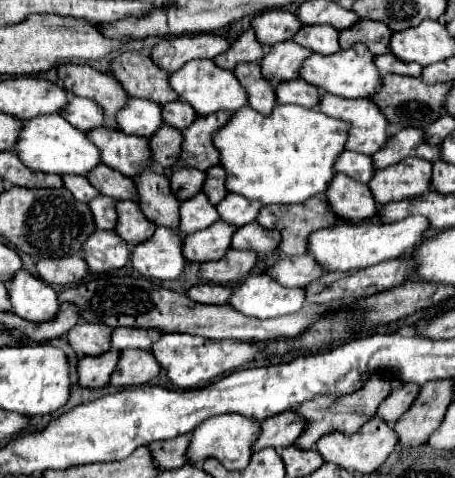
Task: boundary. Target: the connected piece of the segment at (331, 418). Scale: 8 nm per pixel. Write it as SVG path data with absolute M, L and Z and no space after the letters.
M375 373L371 375L361 389L341 395L341 397L333 397L333 395L317 395L315 399L309 399L307 403L303 403L297 413L301 413L307 419L307 431L301 435L301 439L295 441L297 447L303 449L311 449L315 445L315 441L329 433L329 431L345 431L345 433L355 433L359 431L359 427L363 427L371 417L377 415L377 407L387 399L387 395L391 393L391 379L387 379L387 375Z

